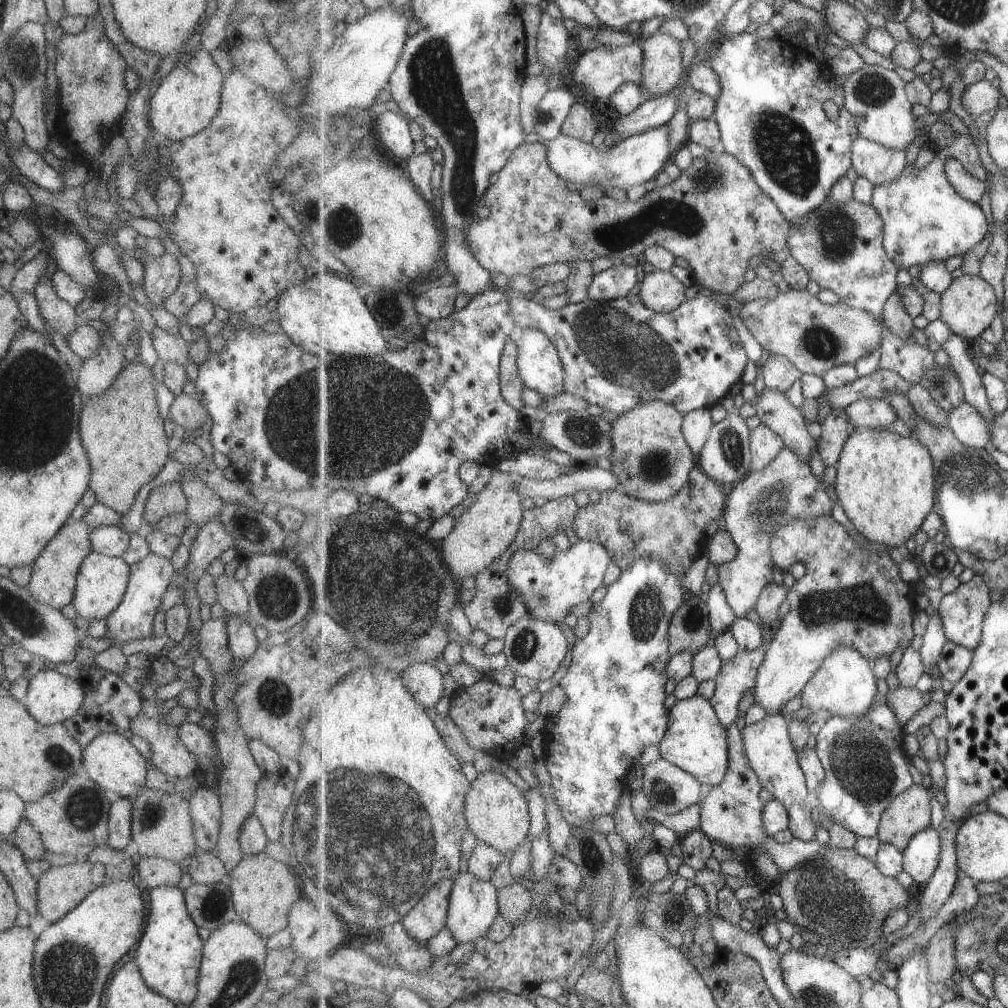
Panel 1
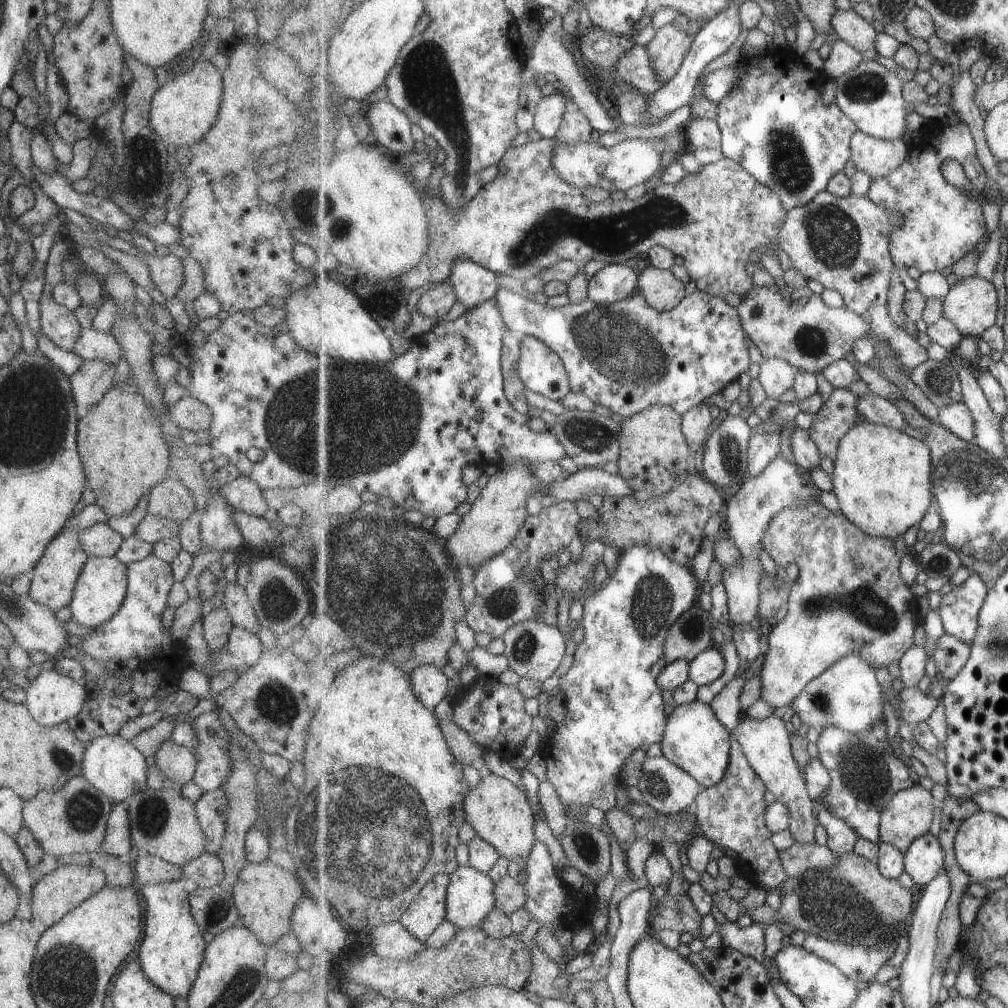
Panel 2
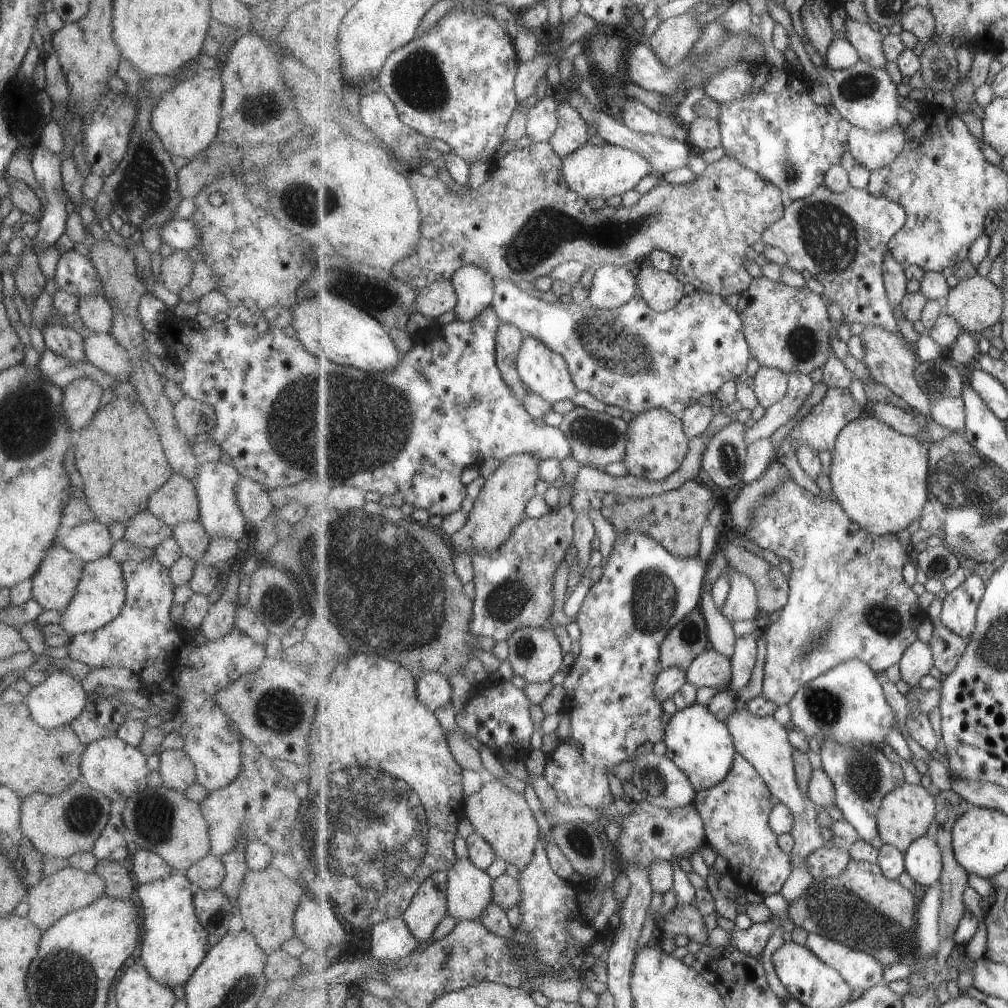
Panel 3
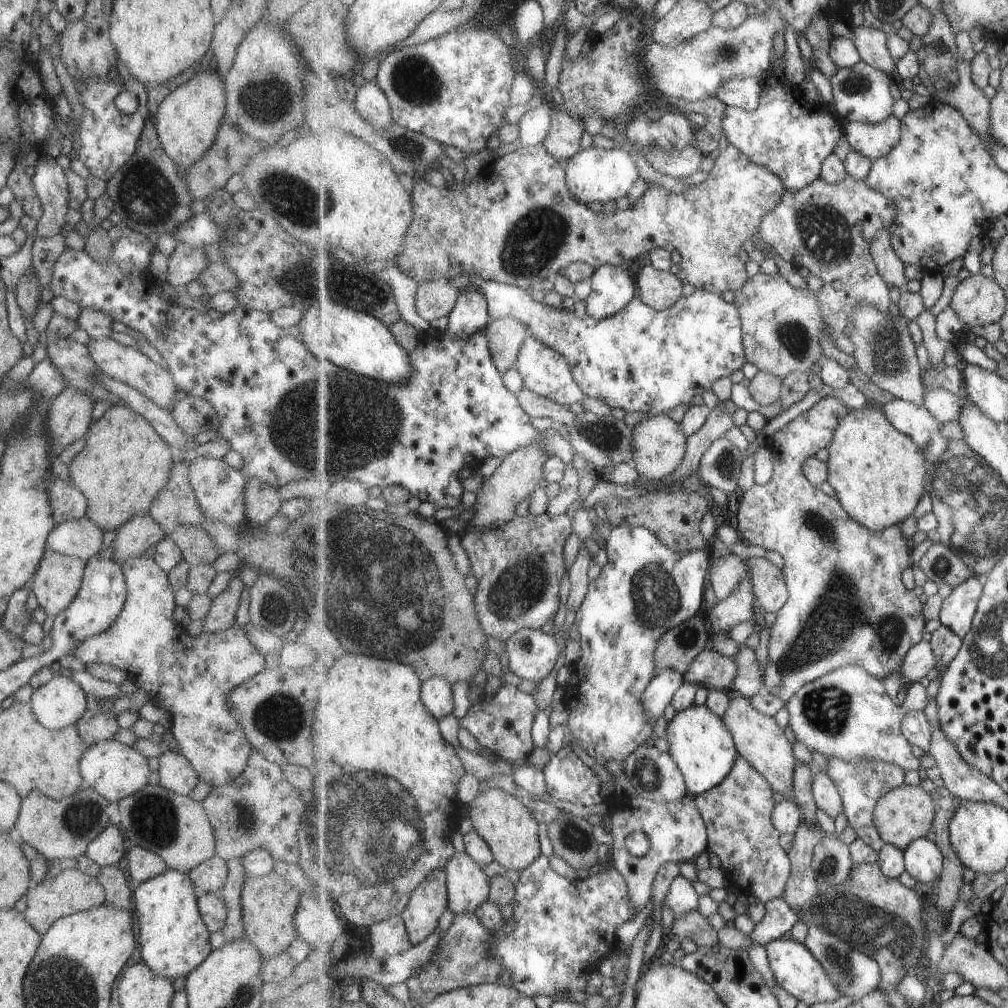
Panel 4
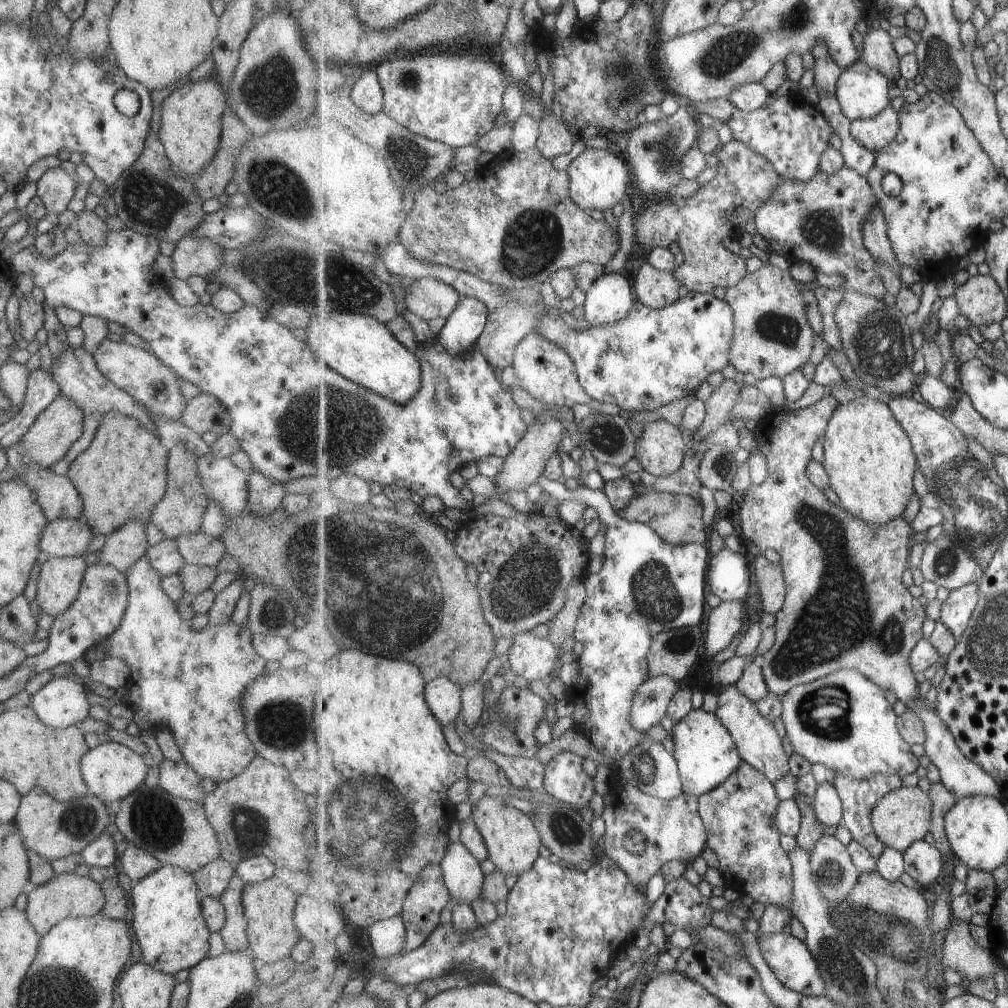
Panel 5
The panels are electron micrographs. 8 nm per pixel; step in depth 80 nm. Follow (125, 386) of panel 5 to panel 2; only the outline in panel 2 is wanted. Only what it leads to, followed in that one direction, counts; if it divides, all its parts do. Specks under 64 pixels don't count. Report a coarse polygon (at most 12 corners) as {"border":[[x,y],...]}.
{"border":[[81,328],[72,352],[117,364],[121,346],[108,331]]}

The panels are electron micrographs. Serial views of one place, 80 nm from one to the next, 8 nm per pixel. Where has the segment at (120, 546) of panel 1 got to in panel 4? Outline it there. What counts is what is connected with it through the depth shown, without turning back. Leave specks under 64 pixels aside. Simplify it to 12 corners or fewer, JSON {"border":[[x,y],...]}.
{"border":[[86,516],[56,523],[49,550],[88,561],[103,530]]}

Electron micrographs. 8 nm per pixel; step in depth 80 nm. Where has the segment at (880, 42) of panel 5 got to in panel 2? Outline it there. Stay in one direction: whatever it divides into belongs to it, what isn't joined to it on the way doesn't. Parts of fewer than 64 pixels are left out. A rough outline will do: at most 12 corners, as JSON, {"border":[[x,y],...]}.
{"border":[[837,9],[832,23],[839,38],[865,60],[879,55],[877,30],[855,10]]}

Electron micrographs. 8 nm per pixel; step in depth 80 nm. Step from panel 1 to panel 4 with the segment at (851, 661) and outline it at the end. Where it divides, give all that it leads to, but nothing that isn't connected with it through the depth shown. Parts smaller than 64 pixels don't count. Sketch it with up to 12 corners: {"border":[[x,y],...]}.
{"border":[[845,665],[786,703],[795,740],[825,758],[913,754],[881,678]]}

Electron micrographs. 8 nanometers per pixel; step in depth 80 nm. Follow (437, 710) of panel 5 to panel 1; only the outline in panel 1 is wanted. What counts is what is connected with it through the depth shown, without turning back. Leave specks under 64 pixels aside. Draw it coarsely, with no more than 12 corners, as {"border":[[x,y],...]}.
{"border":[[431,662],[401,676],[427,709],[444,696],[443,674]]}

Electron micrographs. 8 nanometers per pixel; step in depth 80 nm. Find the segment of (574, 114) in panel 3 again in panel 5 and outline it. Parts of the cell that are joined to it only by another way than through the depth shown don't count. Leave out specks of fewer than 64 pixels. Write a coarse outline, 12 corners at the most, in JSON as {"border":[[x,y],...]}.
{"border":[[544,110],[536,147],[549,160],[571,152],[579,140]]}

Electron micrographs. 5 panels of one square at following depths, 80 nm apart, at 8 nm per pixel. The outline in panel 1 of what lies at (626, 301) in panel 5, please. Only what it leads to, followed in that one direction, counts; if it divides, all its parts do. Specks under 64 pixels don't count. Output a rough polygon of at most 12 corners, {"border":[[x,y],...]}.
{"border":[[619,262],[593,276],[588,297],[608,301],[632,296],[637,270]]}

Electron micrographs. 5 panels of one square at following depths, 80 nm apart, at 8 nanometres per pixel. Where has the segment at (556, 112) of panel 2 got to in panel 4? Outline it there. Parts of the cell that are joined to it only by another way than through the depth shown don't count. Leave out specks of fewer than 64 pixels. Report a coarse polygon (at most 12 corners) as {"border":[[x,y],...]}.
{"border":[[544,99],[518,121],[522,147],[537,146],[549,134],[555,107]]}

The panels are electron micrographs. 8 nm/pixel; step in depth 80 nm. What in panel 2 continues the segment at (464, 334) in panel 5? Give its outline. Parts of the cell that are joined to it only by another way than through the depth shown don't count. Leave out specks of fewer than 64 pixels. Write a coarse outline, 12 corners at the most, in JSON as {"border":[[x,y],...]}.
{"border":[[467,257],[453,265],[456,300],[472,309],[500,289],[499,275]]}

